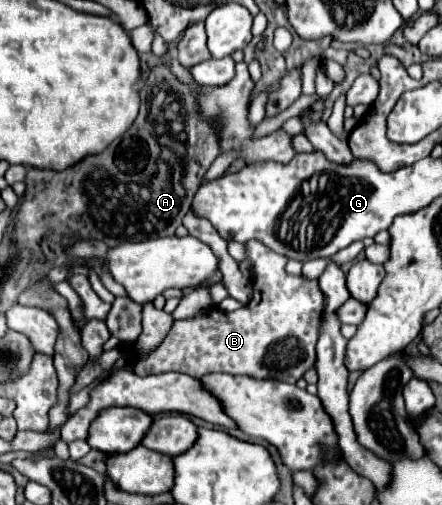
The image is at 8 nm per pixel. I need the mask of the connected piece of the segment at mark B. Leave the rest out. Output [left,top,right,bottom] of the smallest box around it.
[134,240,324,384]

